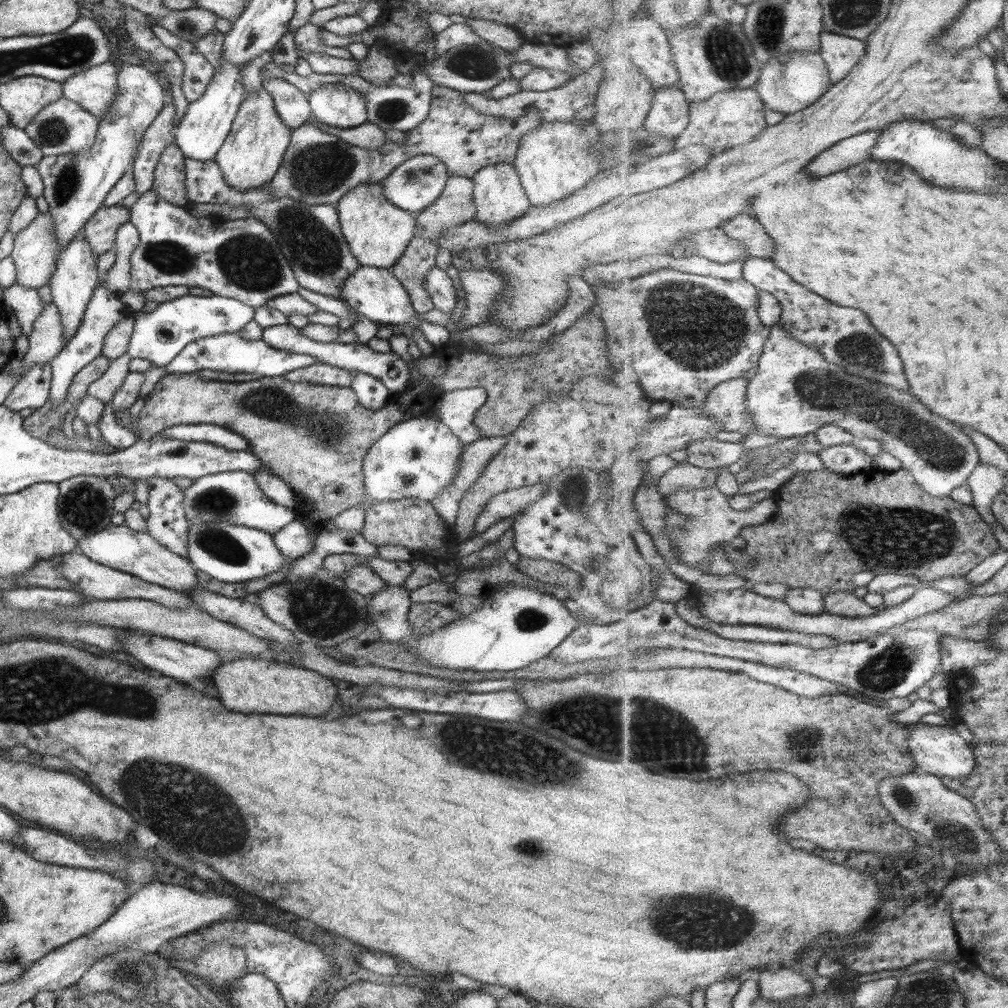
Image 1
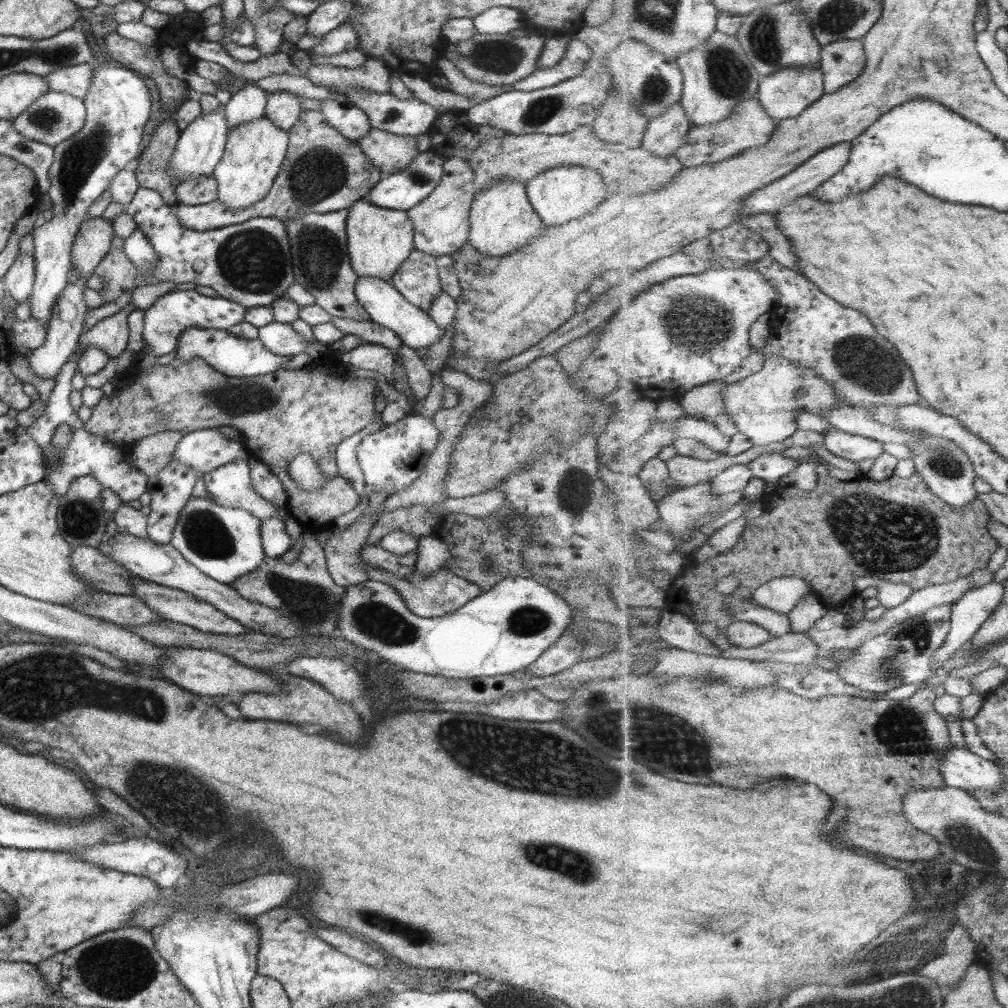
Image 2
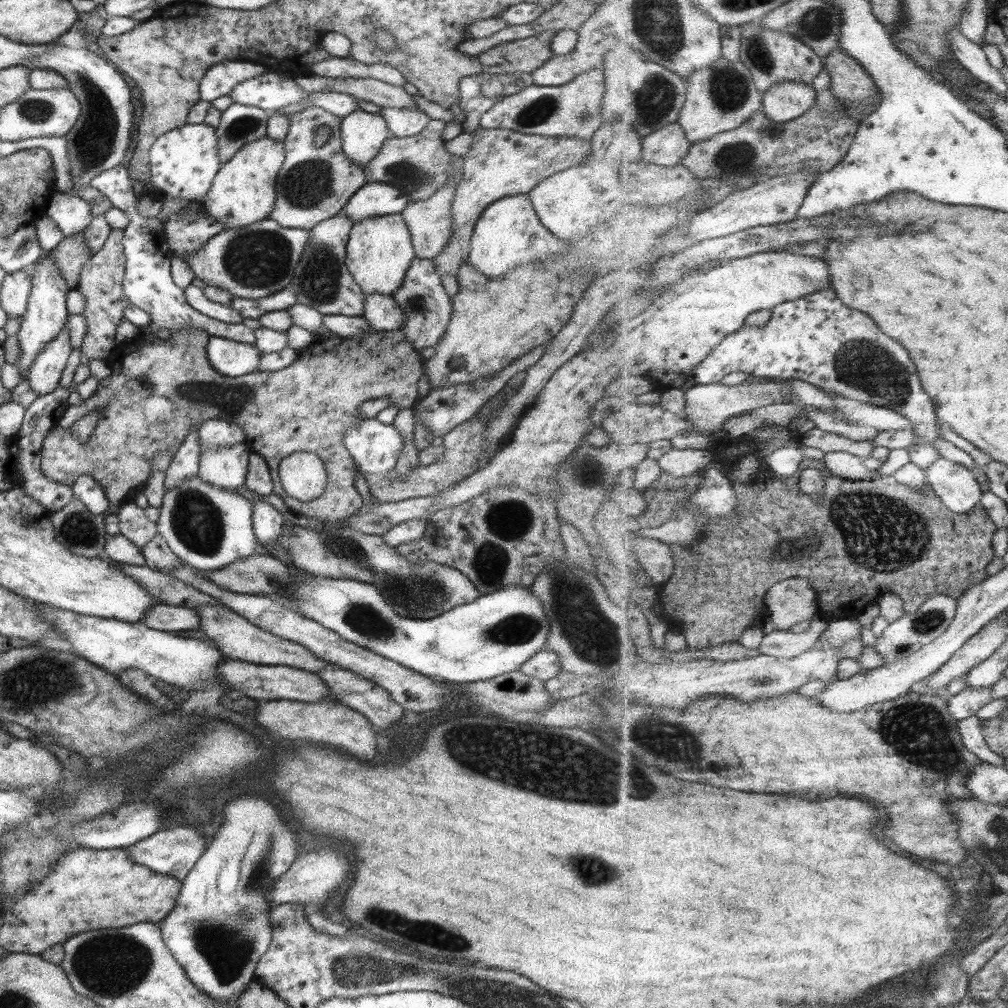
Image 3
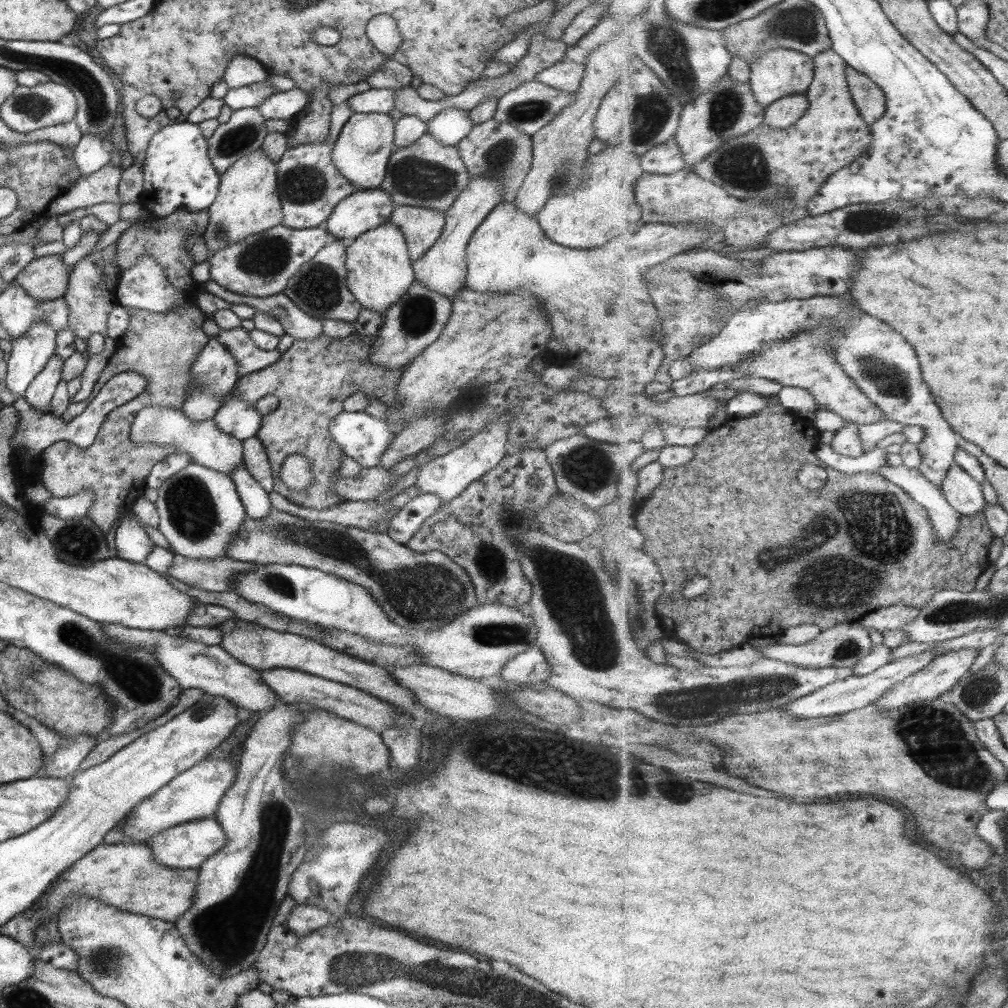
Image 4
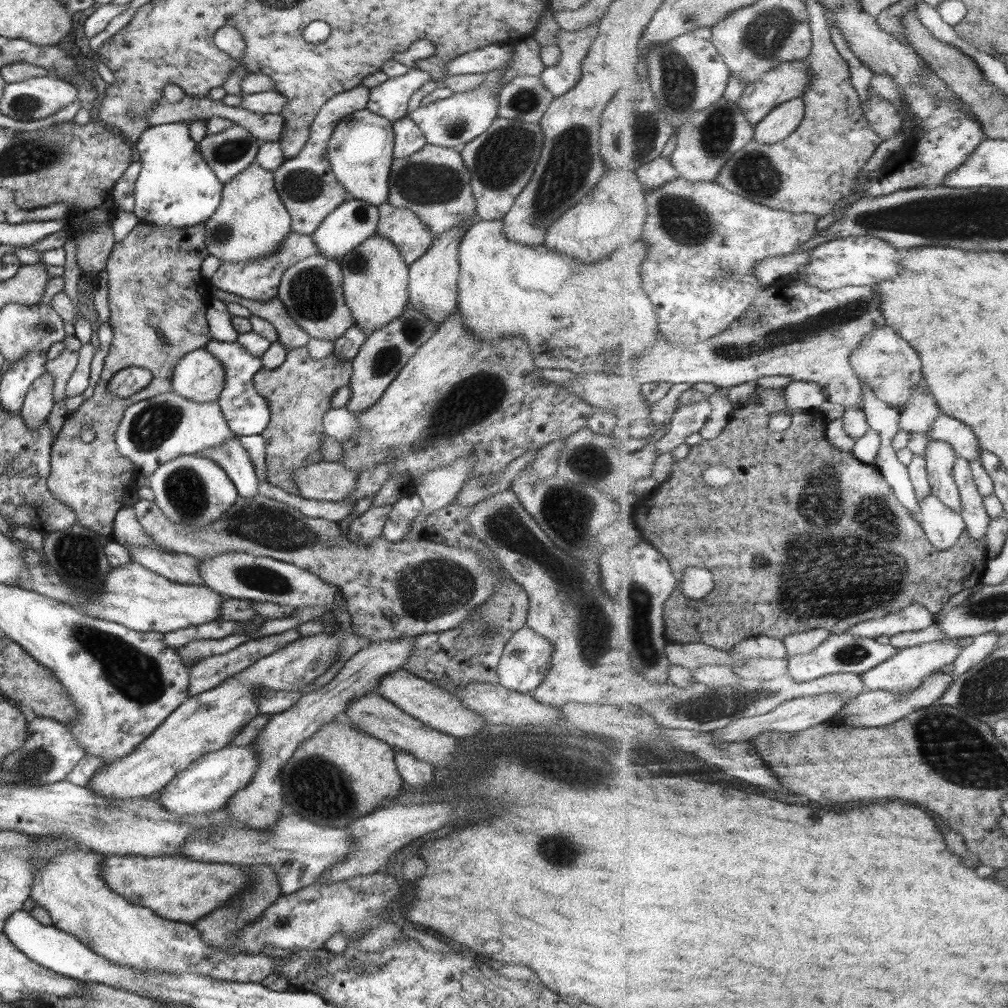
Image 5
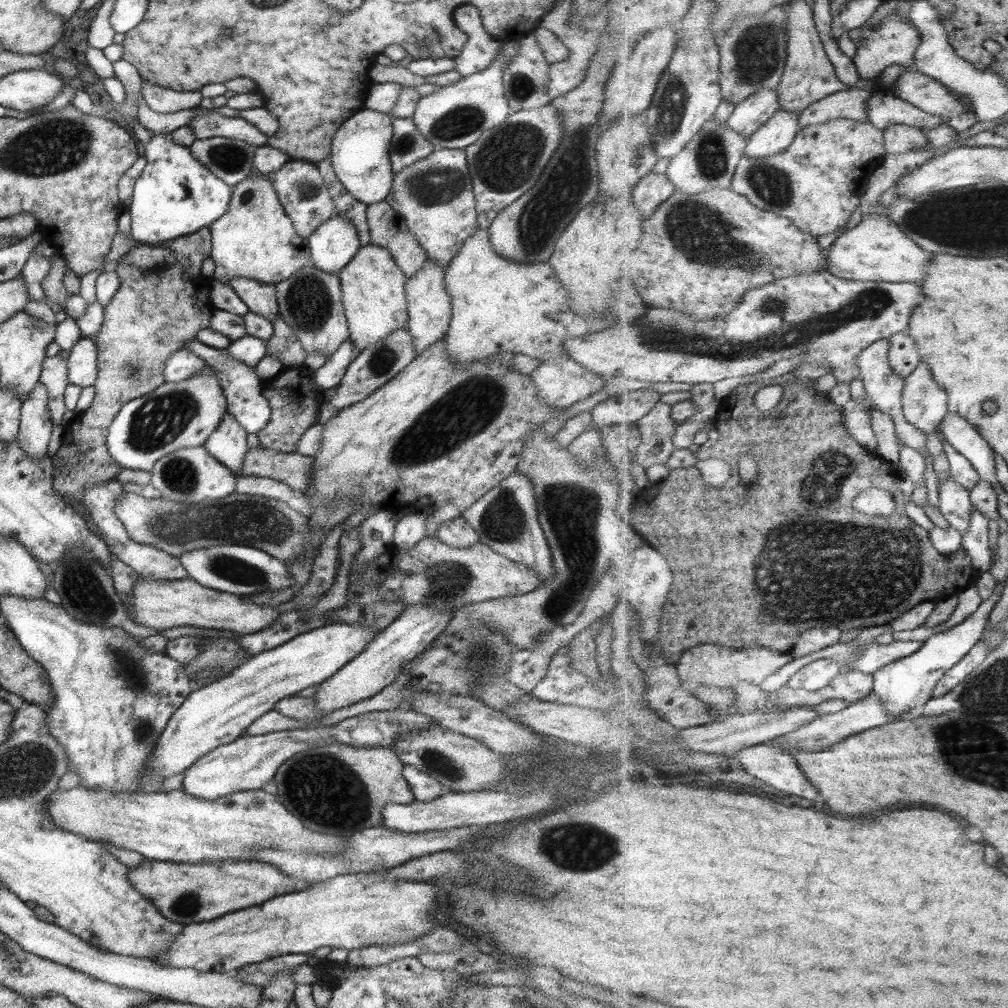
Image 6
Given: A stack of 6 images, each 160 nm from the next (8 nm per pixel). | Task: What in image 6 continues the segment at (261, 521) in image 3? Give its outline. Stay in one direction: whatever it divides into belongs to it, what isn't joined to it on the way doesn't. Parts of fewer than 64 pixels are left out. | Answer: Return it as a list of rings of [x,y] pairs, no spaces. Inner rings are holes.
[[[225,411],[221,423],[202,446],[217,462],[227,467],[235,477],[239,477],[243,457],[249,449],[246,436],[247,433],[239,427],[239,423]]]

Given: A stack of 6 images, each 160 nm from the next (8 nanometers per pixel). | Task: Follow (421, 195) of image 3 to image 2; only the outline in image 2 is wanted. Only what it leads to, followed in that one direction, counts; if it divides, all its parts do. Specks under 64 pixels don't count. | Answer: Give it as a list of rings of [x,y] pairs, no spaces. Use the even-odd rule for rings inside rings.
[[[370,128],[365,136],[355,142],[363,154],[378,168],[384,176],[399,172],[419,153],[410,136],[397,136]]]

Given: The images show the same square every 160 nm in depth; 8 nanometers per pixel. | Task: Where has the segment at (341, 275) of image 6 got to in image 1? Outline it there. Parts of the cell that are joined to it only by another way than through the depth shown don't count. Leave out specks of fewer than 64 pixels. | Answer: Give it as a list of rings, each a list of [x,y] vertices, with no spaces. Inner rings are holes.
[[[381,181],[357,185],[335,204],[340,231],[350,253],[361,266],[389,268],[414,237],[415,215],[392,205],[382,193]]]

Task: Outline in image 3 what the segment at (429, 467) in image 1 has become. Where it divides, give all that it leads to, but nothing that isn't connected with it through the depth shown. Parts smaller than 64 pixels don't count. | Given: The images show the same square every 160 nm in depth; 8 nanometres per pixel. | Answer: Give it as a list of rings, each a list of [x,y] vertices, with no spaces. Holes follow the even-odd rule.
[[[375,418],[361,419],[351,425],[344,434],[343,442],[348,455],[354,460],[361,474],[380,474],[392,470],[403,448],[403,438],[399,431],[392,425],[379,423]]]

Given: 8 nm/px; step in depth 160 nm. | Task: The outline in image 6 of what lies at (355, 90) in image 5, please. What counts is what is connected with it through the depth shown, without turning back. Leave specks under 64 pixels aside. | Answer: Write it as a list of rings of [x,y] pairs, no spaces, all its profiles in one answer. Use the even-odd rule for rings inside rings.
[[[288,159],[279,170],[263,177],[271,181],[285,214],[292,220],[294,231],[301,238],[307,240],[319,224],[335,215],[334,202],[314,163]]]

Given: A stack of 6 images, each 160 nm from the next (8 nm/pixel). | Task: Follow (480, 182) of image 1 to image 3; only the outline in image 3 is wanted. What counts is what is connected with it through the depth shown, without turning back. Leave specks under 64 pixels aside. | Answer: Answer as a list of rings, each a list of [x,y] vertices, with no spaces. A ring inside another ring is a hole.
[[[522,194],[499,197],[479,213],[472,228],[467,260],[485,278],[501,278],[516,266],[553,260],[563,256],[563,252],[567,252],[567,244],[540,223],[528,195]]]

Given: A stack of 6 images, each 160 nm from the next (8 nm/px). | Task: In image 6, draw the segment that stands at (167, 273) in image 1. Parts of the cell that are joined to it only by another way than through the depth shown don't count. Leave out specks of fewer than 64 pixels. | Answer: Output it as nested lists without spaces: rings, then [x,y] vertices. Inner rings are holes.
[[[233,278],[227,280],[227,287],[231,287],[231,291],[245,304],[248,313],[257,314],[270,323],[275,320],[279,308],[275,286],[247,278]]]

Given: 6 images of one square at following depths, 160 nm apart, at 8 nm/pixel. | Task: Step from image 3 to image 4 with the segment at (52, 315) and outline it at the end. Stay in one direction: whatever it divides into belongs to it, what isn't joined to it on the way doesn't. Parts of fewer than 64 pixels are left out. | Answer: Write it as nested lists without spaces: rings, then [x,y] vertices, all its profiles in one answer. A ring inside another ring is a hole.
[[[37,322],[20,335],[21,338],[10,341],[5,375],[6,388],[18,398],[23,396],[27,385],[53,356],[56,332],[49,324]]]

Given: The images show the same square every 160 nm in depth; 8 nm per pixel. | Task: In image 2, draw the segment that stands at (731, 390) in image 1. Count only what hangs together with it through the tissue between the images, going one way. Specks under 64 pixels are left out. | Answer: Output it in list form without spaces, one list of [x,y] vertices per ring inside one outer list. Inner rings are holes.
[[[725,380],[702,384],[683,394],[679,403],[688,416],[711,422],[723,434],[732,437],[740,430],[725,410],[724,388],[727,385]]]

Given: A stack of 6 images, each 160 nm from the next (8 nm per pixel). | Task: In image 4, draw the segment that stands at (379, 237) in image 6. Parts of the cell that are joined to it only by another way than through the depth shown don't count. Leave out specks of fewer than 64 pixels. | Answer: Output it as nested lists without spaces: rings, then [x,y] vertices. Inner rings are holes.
[[[395,205],[387,223],[401,229],[412,261],[423,256],[442,233],[444,214],[429,207]]]

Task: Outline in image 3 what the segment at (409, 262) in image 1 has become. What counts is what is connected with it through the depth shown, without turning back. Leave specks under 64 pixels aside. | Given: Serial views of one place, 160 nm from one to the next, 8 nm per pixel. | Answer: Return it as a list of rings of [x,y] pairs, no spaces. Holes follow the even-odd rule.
[[[413,257],[404,274],[405,278],[401,281],[401,286],[391,294],[391,298],[403,312],[405,323],[401,332],[405,340],[411,348],[419,352],[423,348],[436,345],[442,338],[451,316],[451,300],[444,292],[440,277],[437,276],[430,260]]]

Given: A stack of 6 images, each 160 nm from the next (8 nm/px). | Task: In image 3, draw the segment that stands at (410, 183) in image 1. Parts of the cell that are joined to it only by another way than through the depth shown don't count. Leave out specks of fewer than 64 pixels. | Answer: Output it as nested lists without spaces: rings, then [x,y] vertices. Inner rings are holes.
[[[370,181],[349,198],[339,215],[347,215],[351,222],[372,216],[400,213],[409,202],[401,189],[387,183]]]

